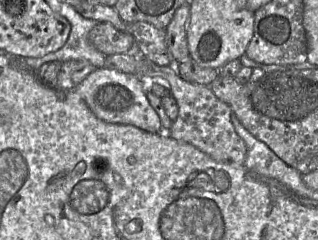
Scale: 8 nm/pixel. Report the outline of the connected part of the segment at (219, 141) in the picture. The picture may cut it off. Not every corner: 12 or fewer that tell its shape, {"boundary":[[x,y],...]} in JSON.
{"boundary":[[136,54],[136,75],[169,83],[179,111],[168,136],[242,165],[231,107],[174,64]]}

